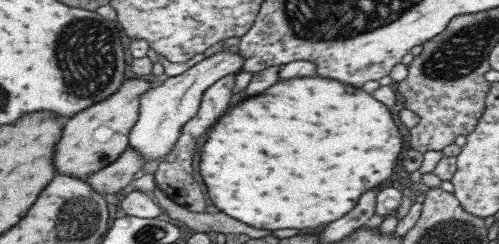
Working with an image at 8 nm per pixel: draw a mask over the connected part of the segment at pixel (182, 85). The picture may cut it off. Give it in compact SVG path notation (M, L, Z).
M231 51L216 52L203 58L179 75L167 78L156 87L150 88L141 95L138 104L138 118L133 128L127 134L127 147L137 151L145 161L164 158L174 147L179 137L181 127L198 110L203 91L215 81L227 74L235 74L242 67L242 57Z

